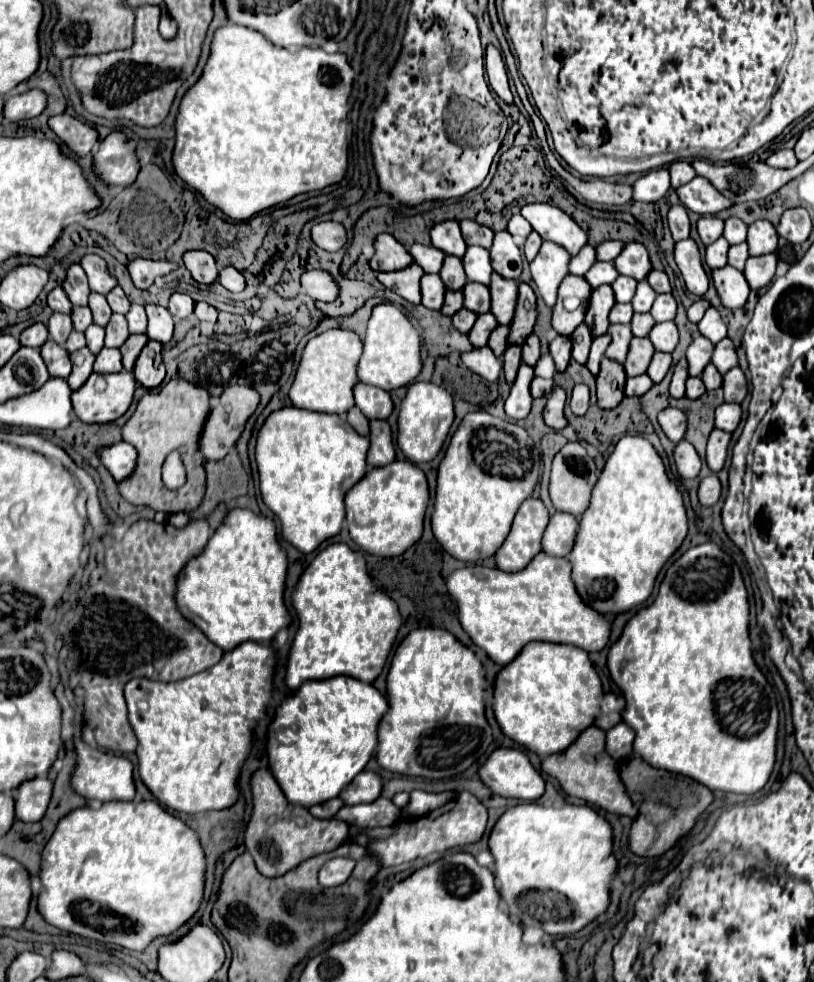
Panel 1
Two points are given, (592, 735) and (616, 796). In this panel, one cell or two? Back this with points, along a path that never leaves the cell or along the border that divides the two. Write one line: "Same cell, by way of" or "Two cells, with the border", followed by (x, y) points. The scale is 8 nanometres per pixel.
Same cell, by way of (599, 766)

